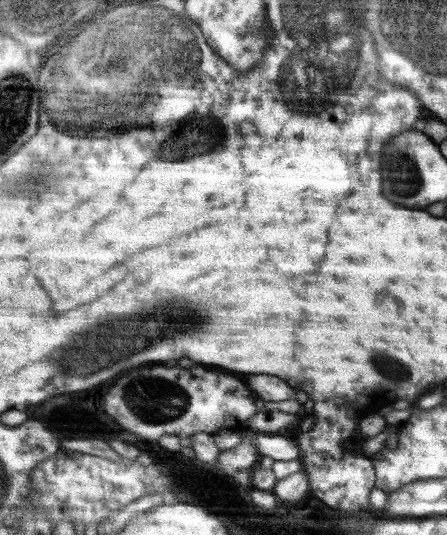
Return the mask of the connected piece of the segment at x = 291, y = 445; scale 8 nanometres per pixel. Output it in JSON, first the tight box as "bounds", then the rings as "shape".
{"bounds":[251,433,301,461],"shape":[[[281,433],[251,435],[252,445],[260,449],[260,455],[275,461],[292,461],[301,459],[299,445],[296,440],[287,439]]]}

